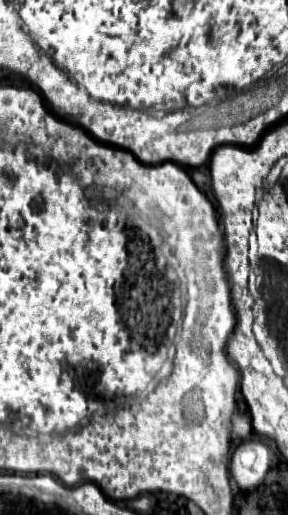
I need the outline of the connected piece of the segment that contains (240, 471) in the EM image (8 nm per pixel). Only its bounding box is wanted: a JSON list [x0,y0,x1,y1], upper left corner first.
[230,440,270,492]

